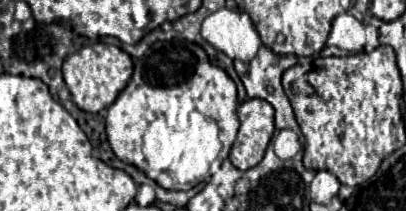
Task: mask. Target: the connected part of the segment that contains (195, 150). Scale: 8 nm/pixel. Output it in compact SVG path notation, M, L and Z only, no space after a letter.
M172 39L164 43L154 43L146 51L144 59L136 61L132 79L128 81L124 91L116 97L116 101L108 107L106 135L114 155L120 157L120 161L138 167L160 187L190 189L198 183L207 182L228 158L240 125L236 109L238 109L236 85L226 75L226 71L214 67L208 61L204 49L198 47L196 43L190 43L186 39Z

